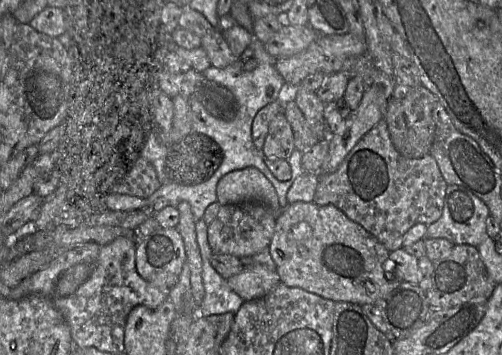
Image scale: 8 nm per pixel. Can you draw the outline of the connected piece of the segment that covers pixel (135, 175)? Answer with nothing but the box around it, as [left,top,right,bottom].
[112,157,161,199]

